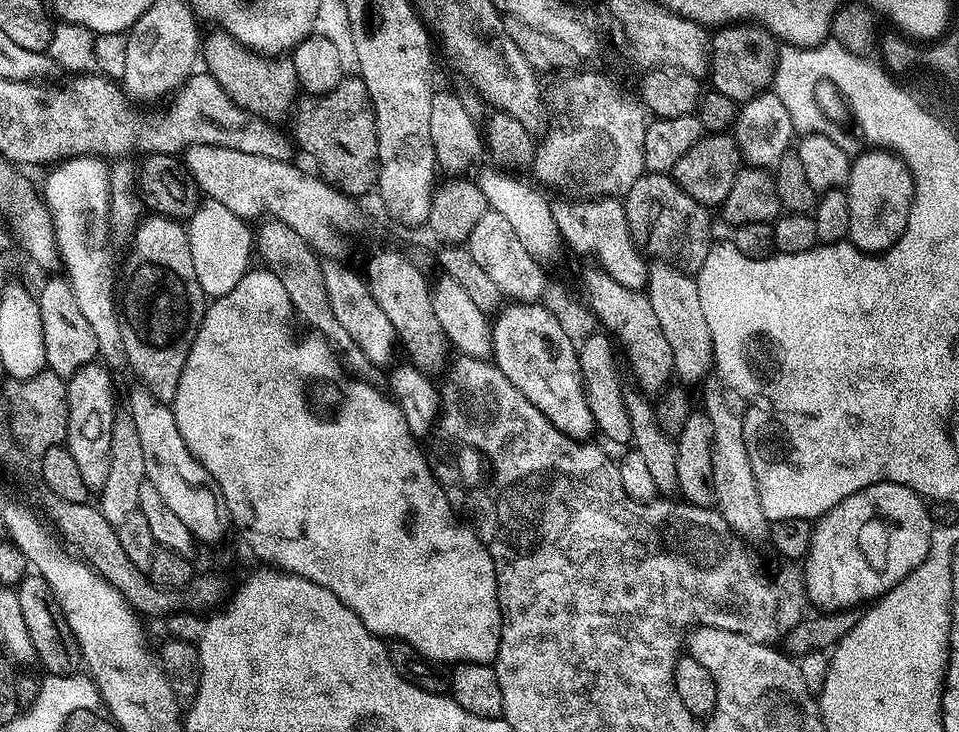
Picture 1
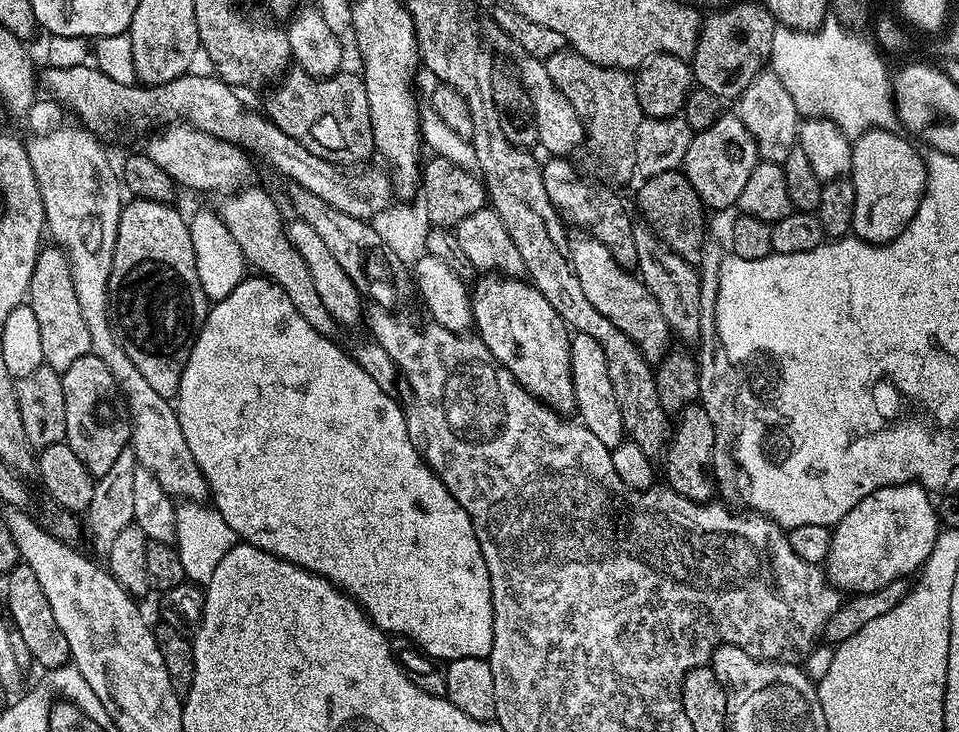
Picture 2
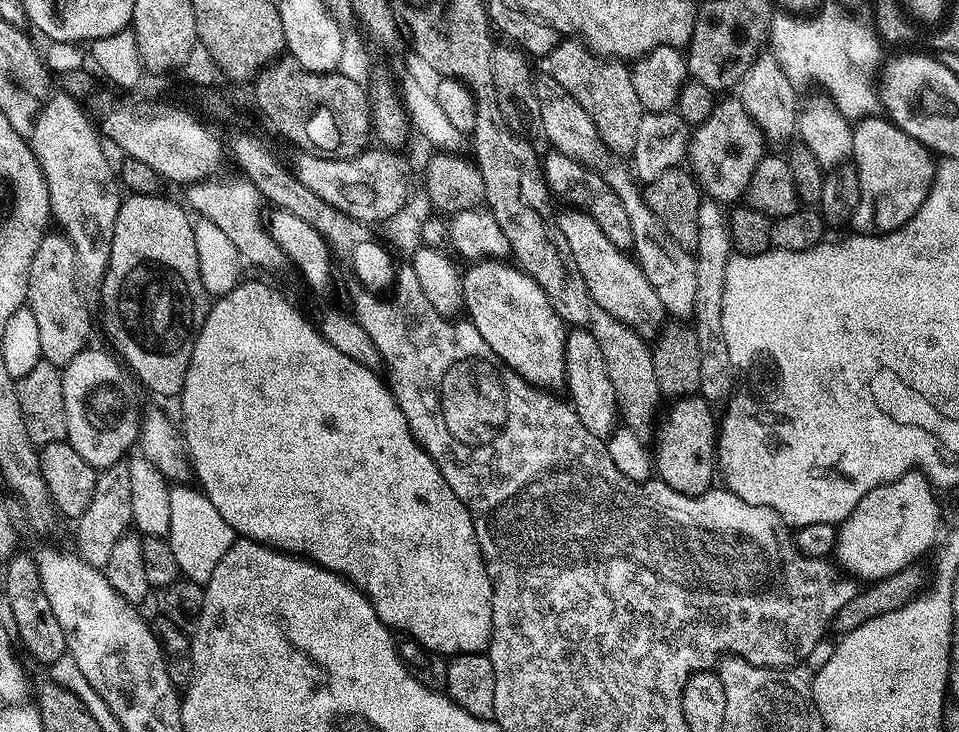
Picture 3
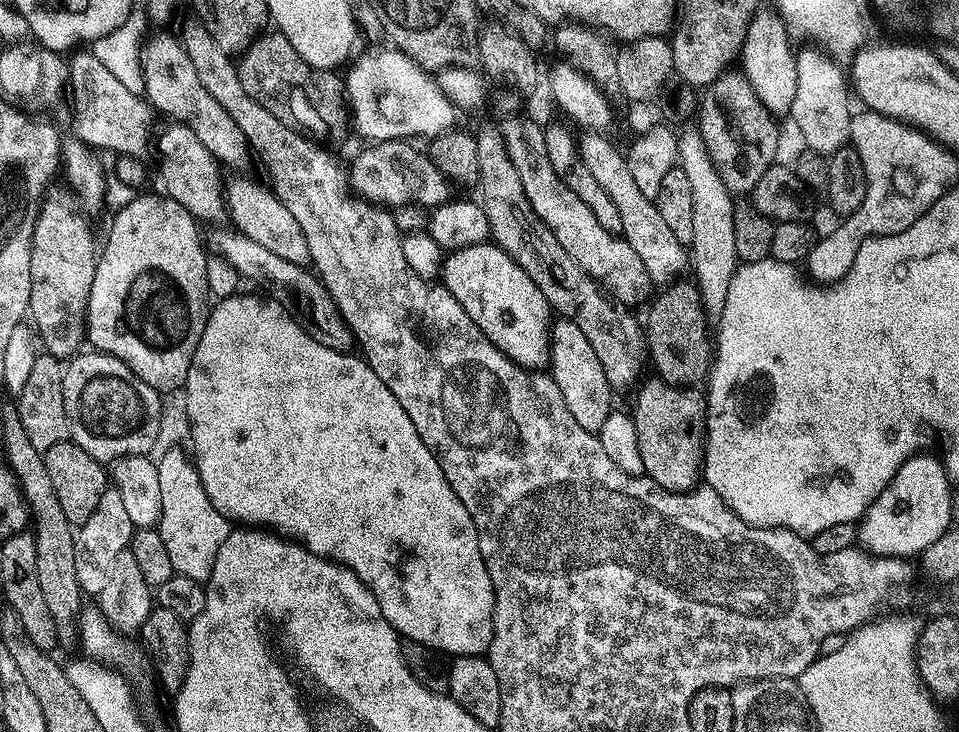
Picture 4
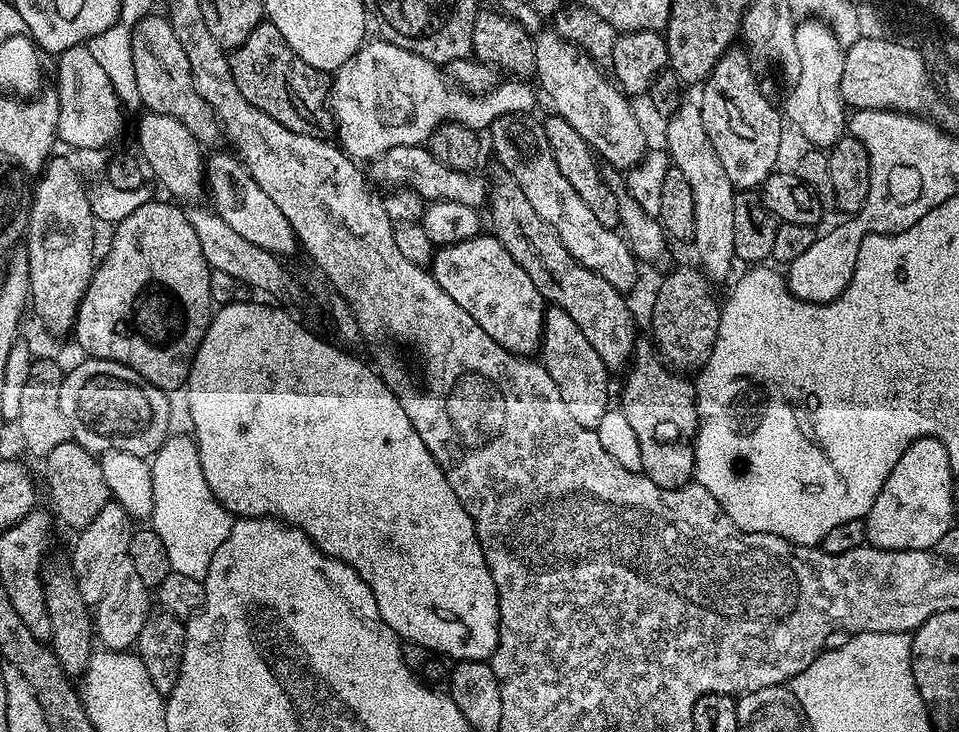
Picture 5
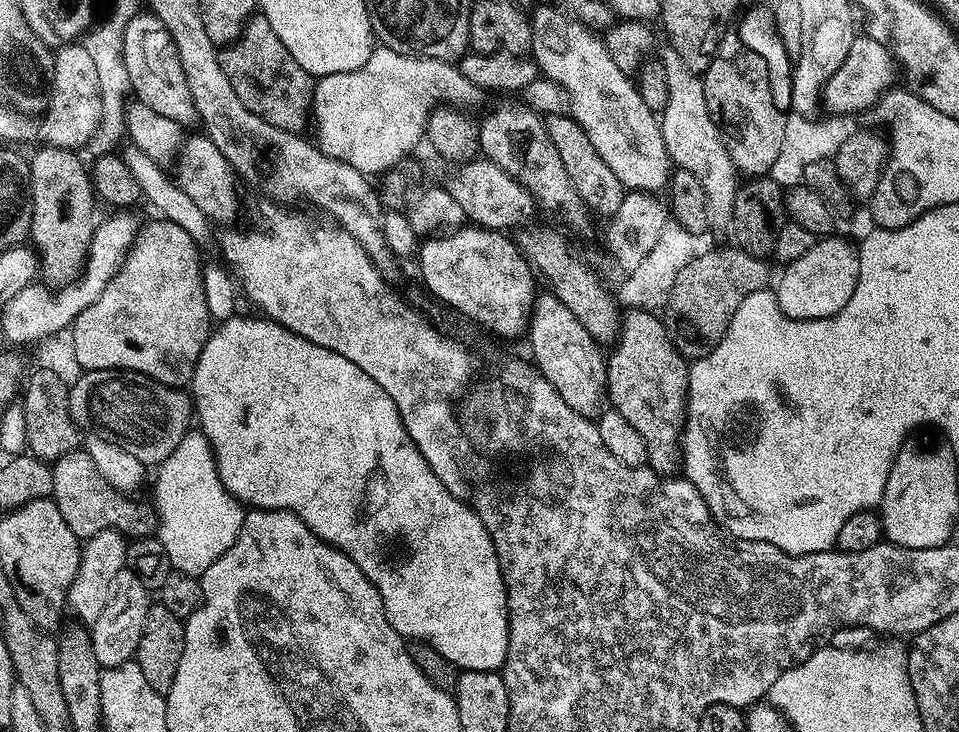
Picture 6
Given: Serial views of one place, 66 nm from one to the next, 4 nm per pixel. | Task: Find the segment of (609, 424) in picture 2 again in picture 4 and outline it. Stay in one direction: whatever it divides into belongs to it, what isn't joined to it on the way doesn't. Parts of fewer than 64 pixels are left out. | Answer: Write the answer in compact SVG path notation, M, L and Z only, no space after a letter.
M563 318L553 323L550 333L552 338L552 355L550 357L550 375L558 390L562 390L562 402L566 402L566 410L578 421L578 426L587 432L599 434L602 422L614 411L614 393L610 382L606 382L606 374L602 365L594 355L594 346L590 346L590 338L578 330L573 320Z

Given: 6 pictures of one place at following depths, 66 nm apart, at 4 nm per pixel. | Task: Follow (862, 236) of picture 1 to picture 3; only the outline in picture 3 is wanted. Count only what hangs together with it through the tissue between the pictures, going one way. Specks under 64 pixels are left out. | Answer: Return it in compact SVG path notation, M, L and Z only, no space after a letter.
M880 114L855 121L851 163L858 170L860 197L850 224L860 234L883 234L898 230L926 202L938 167L933 153L922 142L910 138L891 120Z

